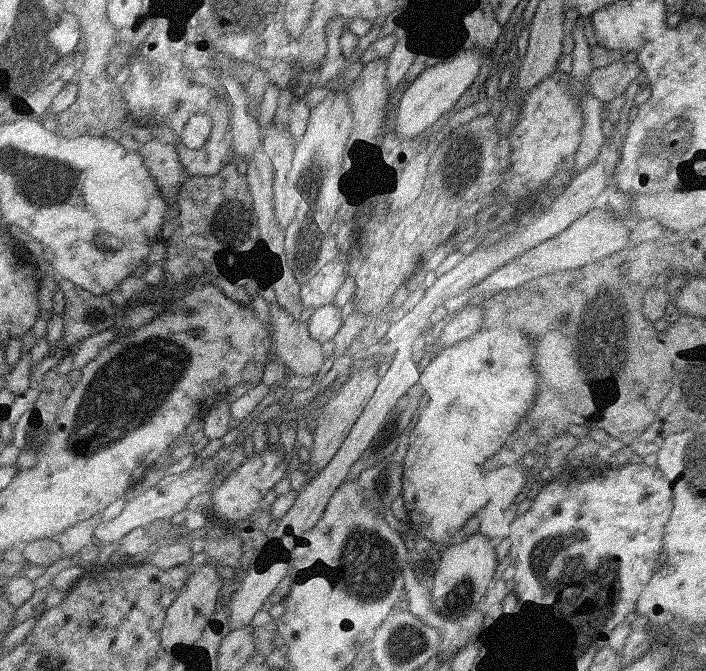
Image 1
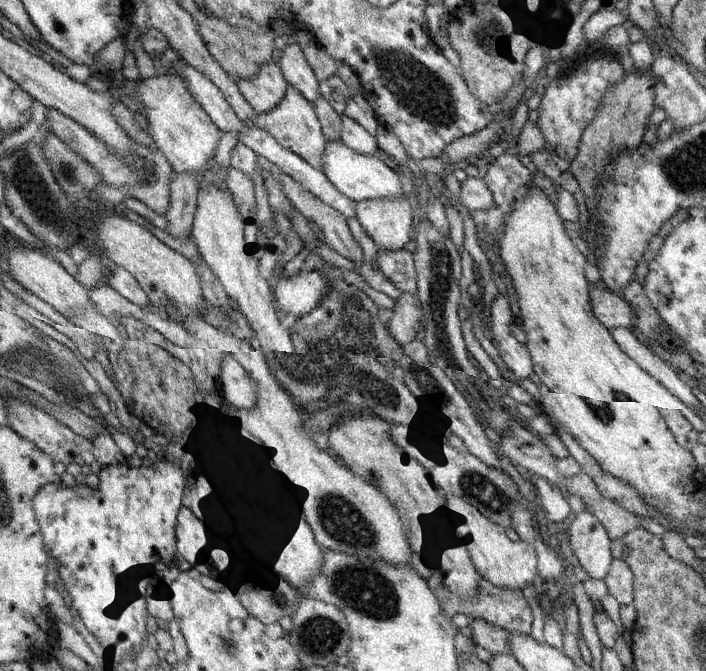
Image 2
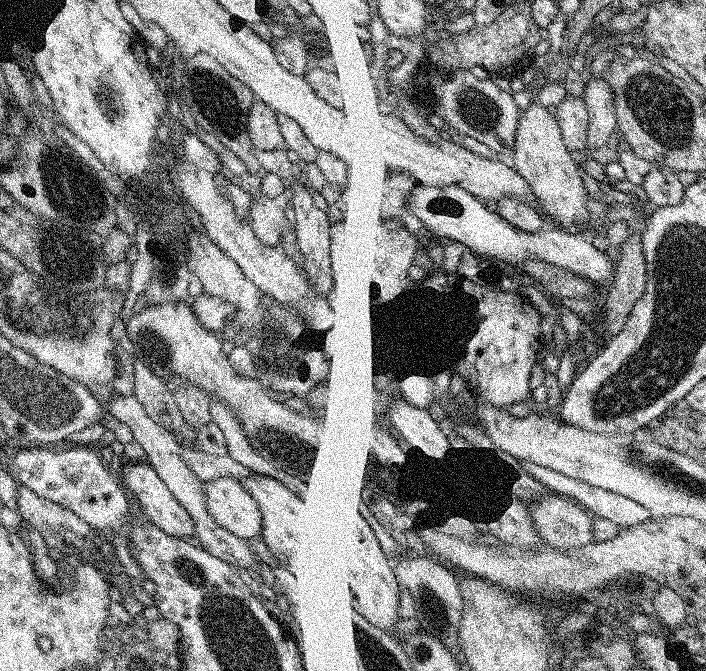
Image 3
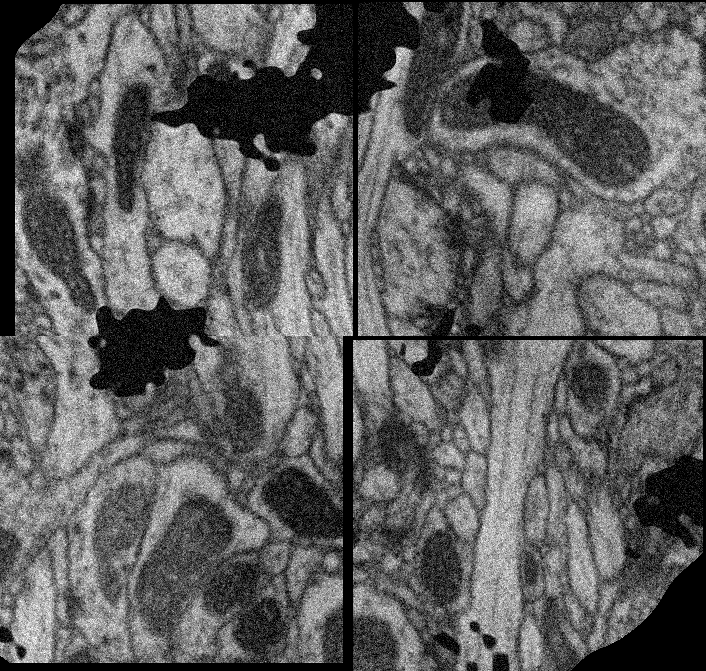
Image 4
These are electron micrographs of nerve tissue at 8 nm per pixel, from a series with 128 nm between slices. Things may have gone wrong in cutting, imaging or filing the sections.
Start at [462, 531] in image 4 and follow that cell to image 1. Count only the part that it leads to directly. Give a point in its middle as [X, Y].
[481, 29]

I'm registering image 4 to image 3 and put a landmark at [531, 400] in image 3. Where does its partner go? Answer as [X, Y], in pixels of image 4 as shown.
[406, 172]

